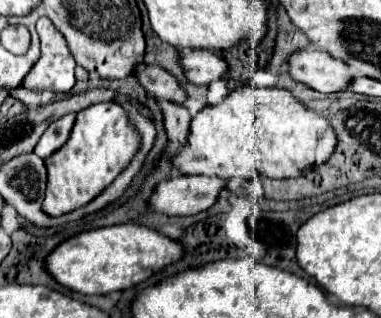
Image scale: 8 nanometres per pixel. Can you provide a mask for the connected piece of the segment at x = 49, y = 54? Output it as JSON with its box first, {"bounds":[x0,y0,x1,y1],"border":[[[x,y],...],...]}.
{"bounds":[22,18,74,92],"border":[[[46,18],[36,22],[36,32],[42,42],[42,56],[24,78],[22,86],[30,90],[70,92],[74,86],[74,58],[66,46],[64,36]]]}

